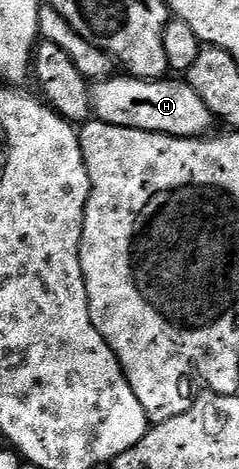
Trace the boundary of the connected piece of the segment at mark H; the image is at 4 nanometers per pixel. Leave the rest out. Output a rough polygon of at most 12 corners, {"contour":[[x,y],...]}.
{"contour":[[188,81],[91,86],[96,121],[176,138],[215,126]]}

